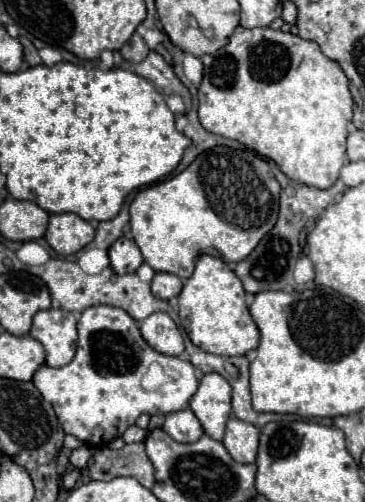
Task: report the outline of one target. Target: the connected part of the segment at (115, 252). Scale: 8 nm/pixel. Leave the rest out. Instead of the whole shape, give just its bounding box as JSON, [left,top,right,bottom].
[109,236,143,274]

